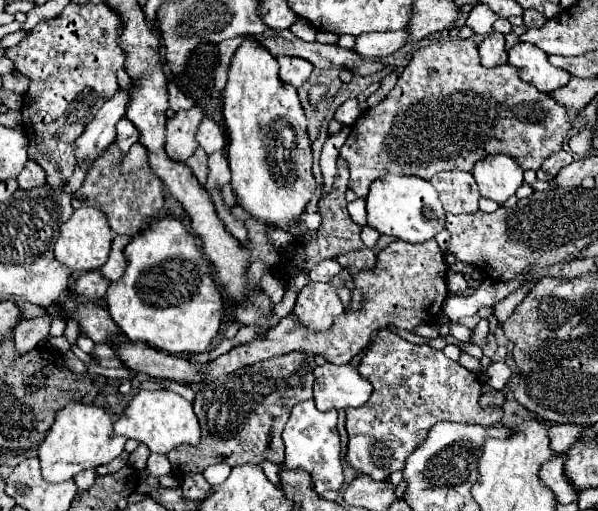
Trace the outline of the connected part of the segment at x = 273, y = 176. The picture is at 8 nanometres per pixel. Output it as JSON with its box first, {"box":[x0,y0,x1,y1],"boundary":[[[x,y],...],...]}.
{"box":[222,35,316,231],"boundary":[[[246,35],[242,45],[236,49],[230,73],[228,87],[222,95],[224,101],[224,123],[228,133],[228,163],[232,169],[232,189],[236,203],[248,211],[256,221],[266,227],[290,231],[298,227],[298,219],[306,213],[308,201],[314,197],[316,181],[312,175],[312,149],[310,137],[306,131],[304,109],[298,99],[298,91],[292,85],[284,85],[278,77],[278,61],[268,53],[264,45],[258,45],[258,39]]]}

